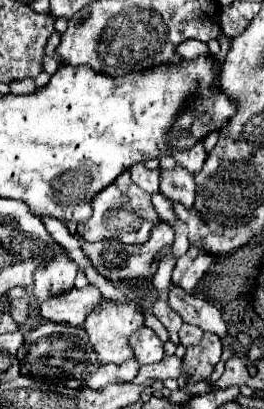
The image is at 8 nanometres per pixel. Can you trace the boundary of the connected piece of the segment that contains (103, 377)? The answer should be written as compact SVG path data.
M135 357L127 359L127 363L123 365L101 365L95 373L91 373L85 381L83 387L91 387L91 389L101 389L105 387L107 383L125 383L125 381L131 381L137 377L139 373L139 361Z

